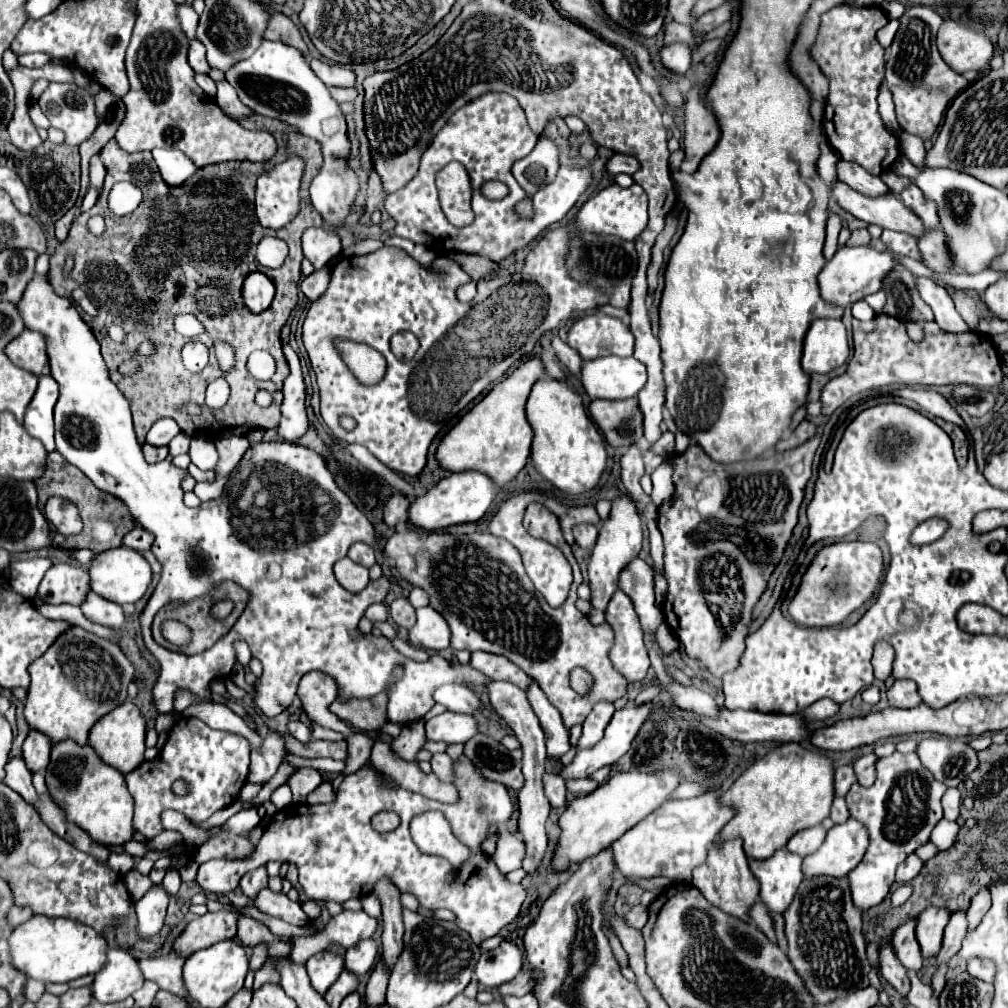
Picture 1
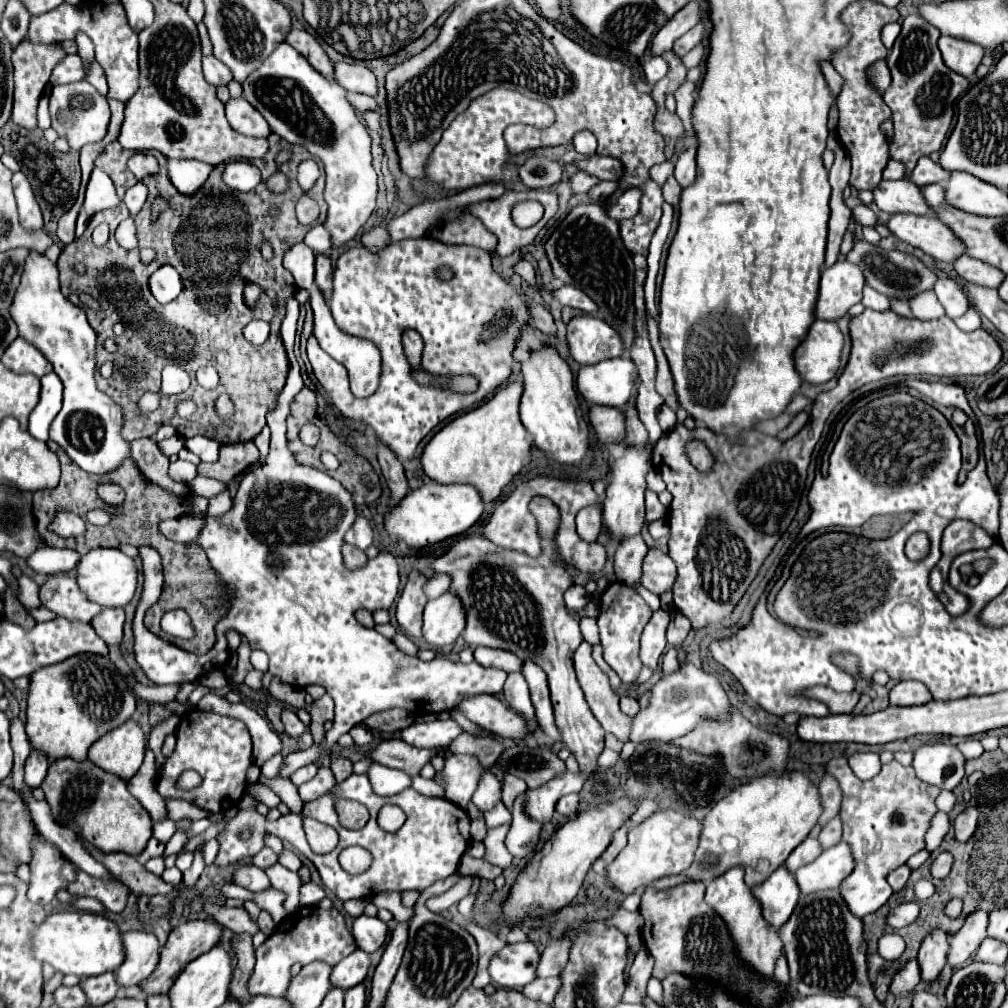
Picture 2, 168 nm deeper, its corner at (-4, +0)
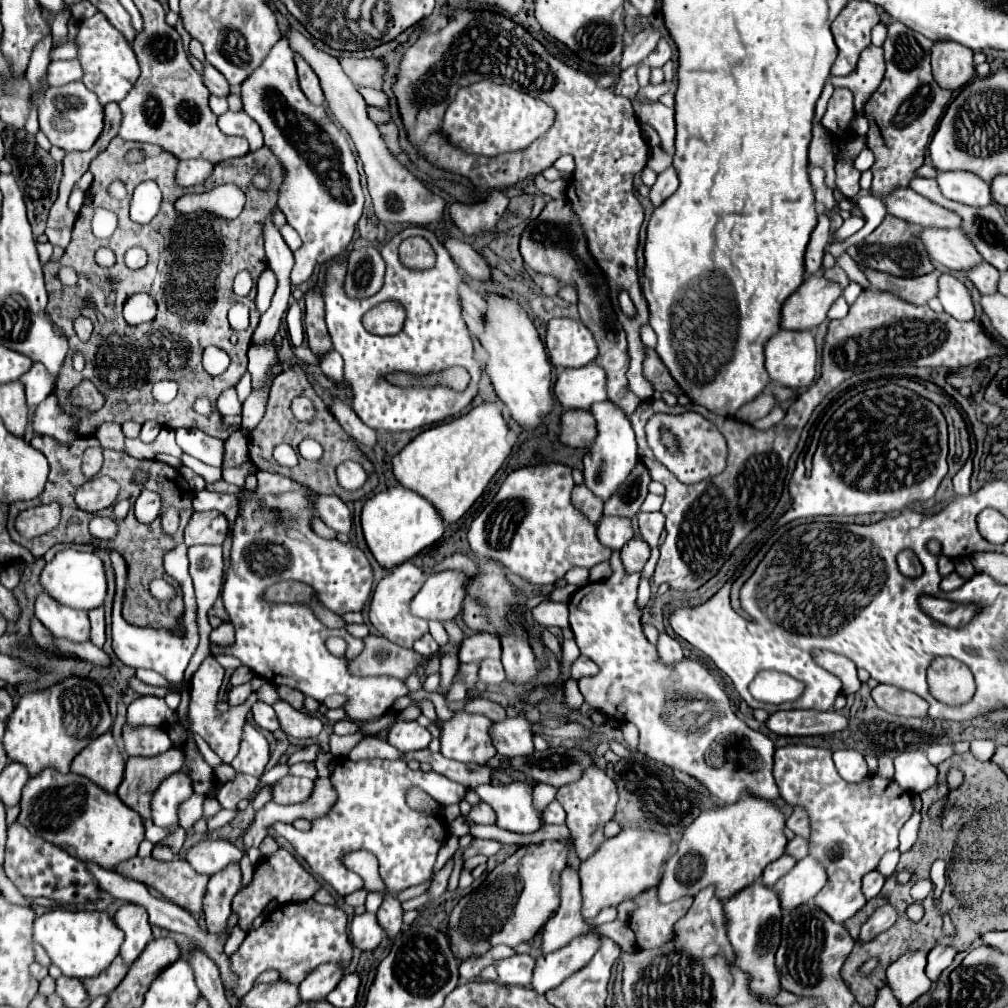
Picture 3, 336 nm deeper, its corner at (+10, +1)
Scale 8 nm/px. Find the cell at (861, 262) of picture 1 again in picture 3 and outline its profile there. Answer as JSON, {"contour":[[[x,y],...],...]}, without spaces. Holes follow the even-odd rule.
{"contour":[[[810,275],[782,305],[782,327],[792,331],[816,329],[840,295],[842,287],[838,283],[824,275]]]}

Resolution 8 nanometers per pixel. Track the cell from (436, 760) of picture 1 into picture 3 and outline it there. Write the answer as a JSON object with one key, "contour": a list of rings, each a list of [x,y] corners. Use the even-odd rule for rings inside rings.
{"contour":[[[458,711],[454,719],[442,721],[440,753],[446,759],[460,763],[486,765],[488,759],[496,755],[496,749],[488,735],[490,723],[492,721],[484,715],[468,715]]]}

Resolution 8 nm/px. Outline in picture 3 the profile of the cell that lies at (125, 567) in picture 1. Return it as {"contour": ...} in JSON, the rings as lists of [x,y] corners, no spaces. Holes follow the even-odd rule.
{"contour":[[[64,549],[54,555],[50,563],[46,563],[40,581],[48,595],[58,599],[64,605],[76,607],[76,609],[94,609],[102,607],[106,599],[106,571],[104,571],[104,561],[96,553],[86,553],[78,549]]]}

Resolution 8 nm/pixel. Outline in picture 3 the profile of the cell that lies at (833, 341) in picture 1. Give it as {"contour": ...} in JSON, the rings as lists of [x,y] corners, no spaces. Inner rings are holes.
{"contour":[[[778,331],[764,349],[766,371],[784,387],[808,387],[816,377],[816,341],[812,331]]]}

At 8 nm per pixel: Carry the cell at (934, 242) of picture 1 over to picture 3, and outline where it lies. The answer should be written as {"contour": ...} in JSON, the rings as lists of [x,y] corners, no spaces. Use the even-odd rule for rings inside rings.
{"contour":[[[986,261],[978,263],[976,267],[968,269],[968,279],[972,281],[972,285],[982,293],[982,295],[988,295],[988,293],[994,293],[998,289],[998,279],[1000,279],[1000,273],[998,269],[990,267]]]}

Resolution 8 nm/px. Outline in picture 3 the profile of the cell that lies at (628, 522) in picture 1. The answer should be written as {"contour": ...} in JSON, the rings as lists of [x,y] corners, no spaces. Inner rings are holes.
{"contour":[[[610,401],[594,403],[594,407],[590,411],[598,421],[598,435],[596,435],[590,451],[584,455],[584,483],[596,497],[606,501],[618,491],[618,487],[626,481],[628,473],[638,463],[636,439],[634,439],[634,431],[630,427],[628,417],[622,415],[622,411],[618,411]]]}

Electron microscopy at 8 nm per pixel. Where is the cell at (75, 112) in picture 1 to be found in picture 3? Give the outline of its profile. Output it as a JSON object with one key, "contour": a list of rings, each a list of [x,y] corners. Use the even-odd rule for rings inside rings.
{"contour":[[[82,81],[46,89],[38,105],[38,119],[40,129],[50,139],[50,143],[64,151],[86,151],[102,133],[102,105]]]}

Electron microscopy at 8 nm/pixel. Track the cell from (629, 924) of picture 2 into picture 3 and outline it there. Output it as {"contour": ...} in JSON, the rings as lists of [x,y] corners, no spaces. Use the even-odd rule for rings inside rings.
{"contour":[[[628,827],[616,837],[610,837],[602,847],[580,865],[582,883],[582,915],[594,919],[604,907],[620,905],[622,901],[634,899],[644,889],[656,887],[662,881],[662,869],[672,853],[672,839],[666,833],[654,829]]]}

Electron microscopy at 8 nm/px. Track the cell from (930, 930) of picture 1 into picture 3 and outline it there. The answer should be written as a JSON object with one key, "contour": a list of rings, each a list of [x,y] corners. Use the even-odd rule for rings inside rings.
{"contour":[[[906,951],[888,967],[886,977],[894,997],[900,999],[900,1005],[910,1005],[914,999],[918,999],[918,995],[924,995],[930,989],[932,981],[924,971],[926,955],[928,951]]]}

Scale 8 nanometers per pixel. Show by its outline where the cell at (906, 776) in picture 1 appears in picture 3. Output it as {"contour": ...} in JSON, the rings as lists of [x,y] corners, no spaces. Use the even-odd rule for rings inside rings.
{"contour":[[[808,745],[780,747],[774,755],[774,779],[780,795],[784,795],[784,801],[792,805],[802,803],[806,811],[810,811],[810,855],[820,859],[828,873],[828,885],[816,895],[816,905],[822,907],[822,911],[826,911],[836,923],[844,923],[866,905],[866,897],[862,893],[862,877],[878,867],[884,853],[898,849],[898,833],[914,813],[912,795],[902,789],[896,779],[880,775],[868,775],[860,783],[848,783],[838,775],[830,749]]]}

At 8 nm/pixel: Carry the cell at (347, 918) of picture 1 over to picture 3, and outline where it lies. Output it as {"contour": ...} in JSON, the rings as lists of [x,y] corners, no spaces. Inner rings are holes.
{"contour":[[[372,913],[354,915],[350,923],[350,939],[354,947],[358,947],[360,951],[372,951],[382,943],[384,937],[386,935],[382,935],[382,927],[378,925],[376,915]]]}

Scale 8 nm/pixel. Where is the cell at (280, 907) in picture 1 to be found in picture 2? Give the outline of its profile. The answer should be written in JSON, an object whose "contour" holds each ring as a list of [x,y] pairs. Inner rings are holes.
{"contour":[[[244,864],[244,866],[238,866],[234,872],[232,872],[232,880],[234,884],[242,886],[242,888],[248,888],[252,892],[260,892],[264,888],[270,886],[270,880],[268,876],[264,874],[264,870],[256,868],[254,864]]]}

